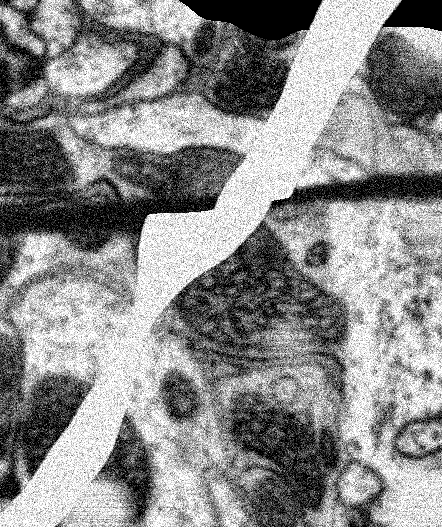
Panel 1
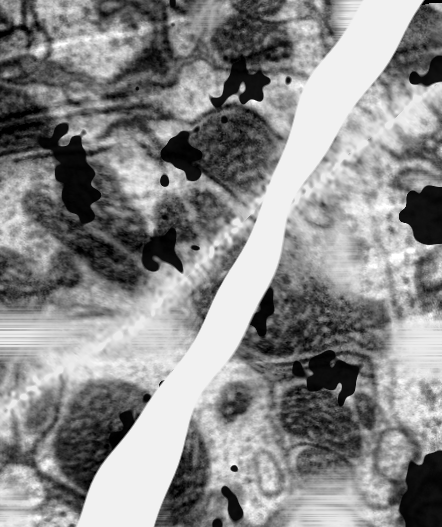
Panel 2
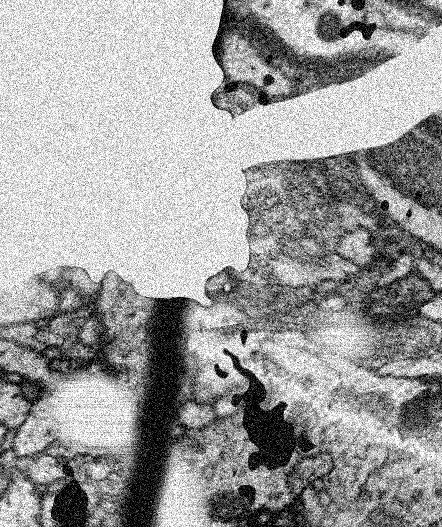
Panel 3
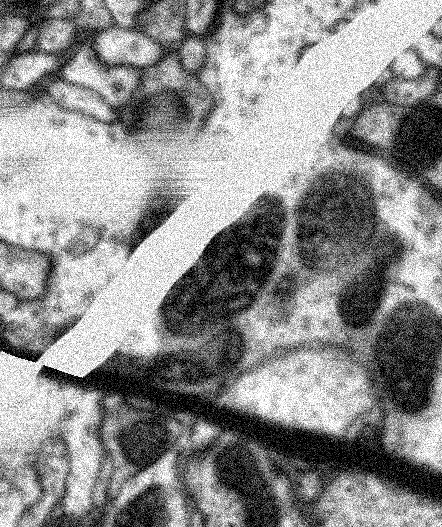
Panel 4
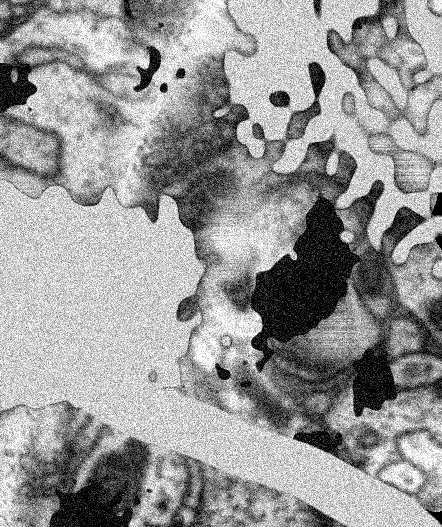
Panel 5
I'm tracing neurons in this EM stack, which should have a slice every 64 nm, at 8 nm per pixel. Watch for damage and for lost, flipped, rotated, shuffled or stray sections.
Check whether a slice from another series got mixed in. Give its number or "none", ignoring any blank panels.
3

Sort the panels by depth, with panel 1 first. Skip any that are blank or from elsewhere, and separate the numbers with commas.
1, 2, 5, 4

